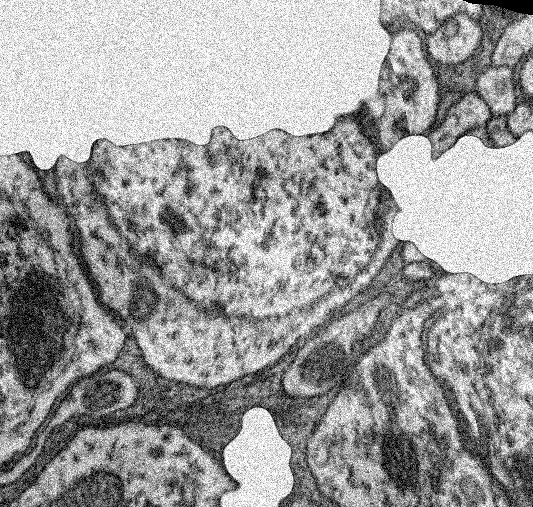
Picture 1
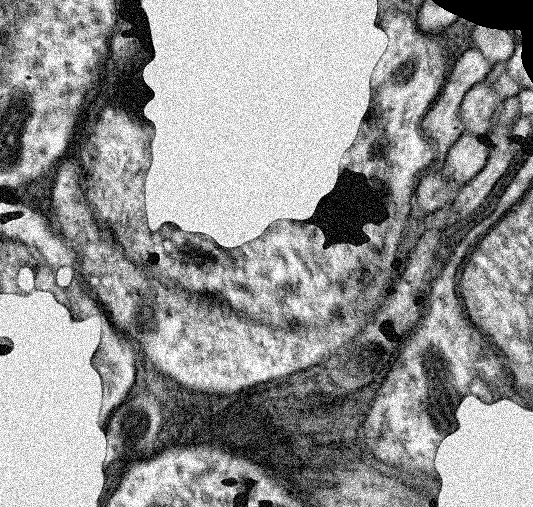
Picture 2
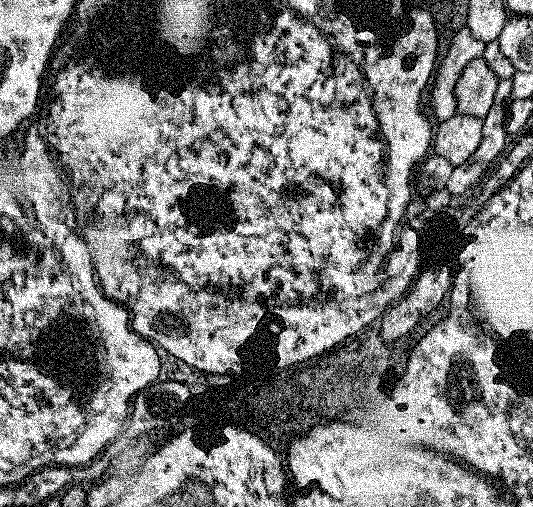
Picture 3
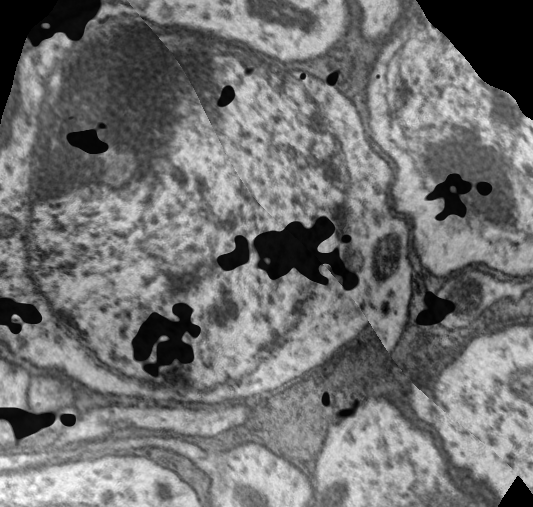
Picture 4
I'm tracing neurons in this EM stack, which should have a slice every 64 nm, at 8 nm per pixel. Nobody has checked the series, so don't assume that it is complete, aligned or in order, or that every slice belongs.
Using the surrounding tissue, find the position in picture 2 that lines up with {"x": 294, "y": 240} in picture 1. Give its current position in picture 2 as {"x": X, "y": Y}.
{"x": 292, "y": 231}

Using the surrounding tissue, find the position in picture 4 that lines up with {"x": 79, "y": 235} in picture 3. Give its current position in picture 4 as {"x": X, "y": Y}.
{"x": 367, "y": 128}

